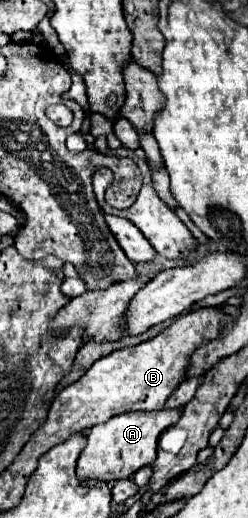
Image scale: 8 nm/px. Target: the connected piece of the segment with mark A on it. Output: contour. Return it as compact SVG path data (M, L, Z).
M163 408L153 412L125 412L113 416L103 424L95 424L87 430L87 446L77 462L77 476L97 478L103 482L115 482L119 478L133 476L139 468L155 462L157 440L163 430L173 426L181 418L181 408Z

